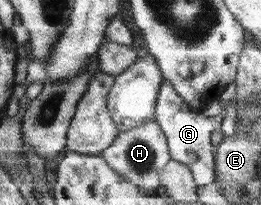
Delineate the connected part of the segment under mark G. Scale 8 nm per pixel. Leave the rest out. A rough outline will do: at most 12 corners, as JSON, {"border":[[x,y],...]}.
{"border":[[164,78],[155,124],[174,161],[196,186],[214,180],[209,135],[221,126],[236,86],[221,94],[221,113],[194,113]]}

